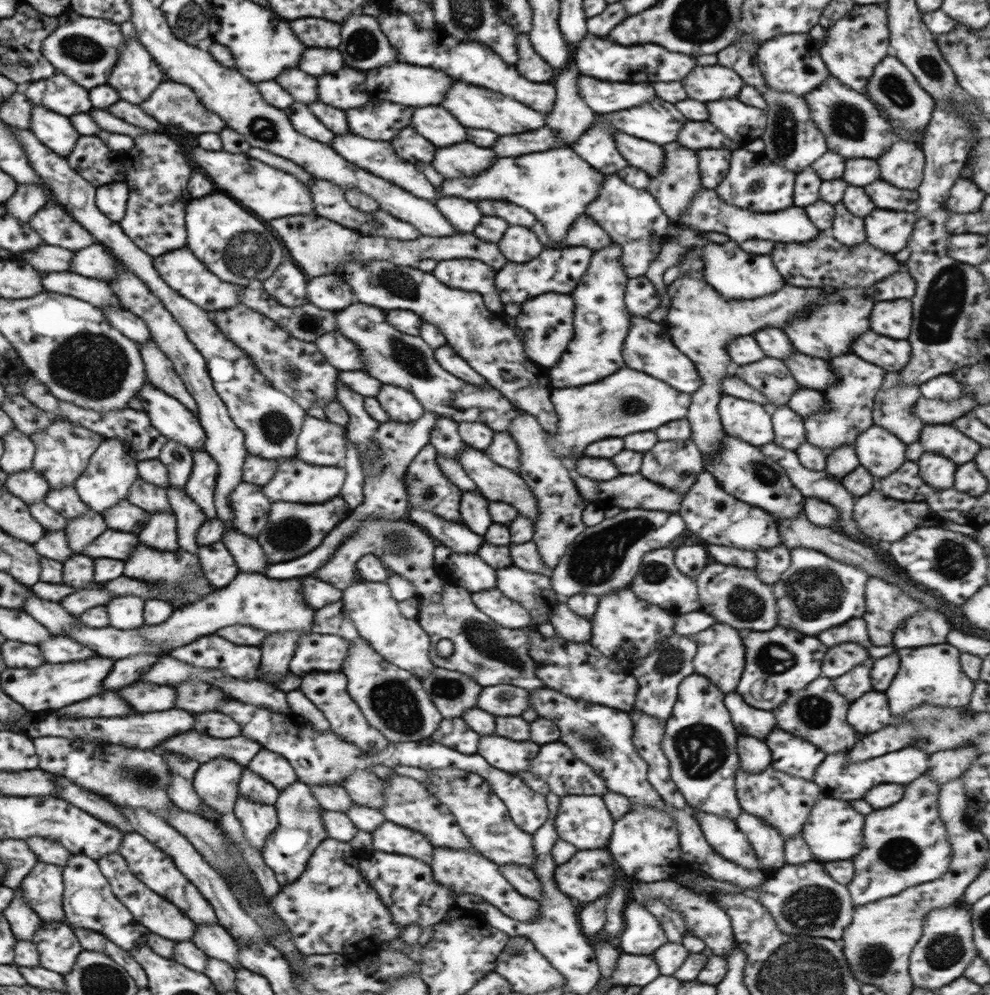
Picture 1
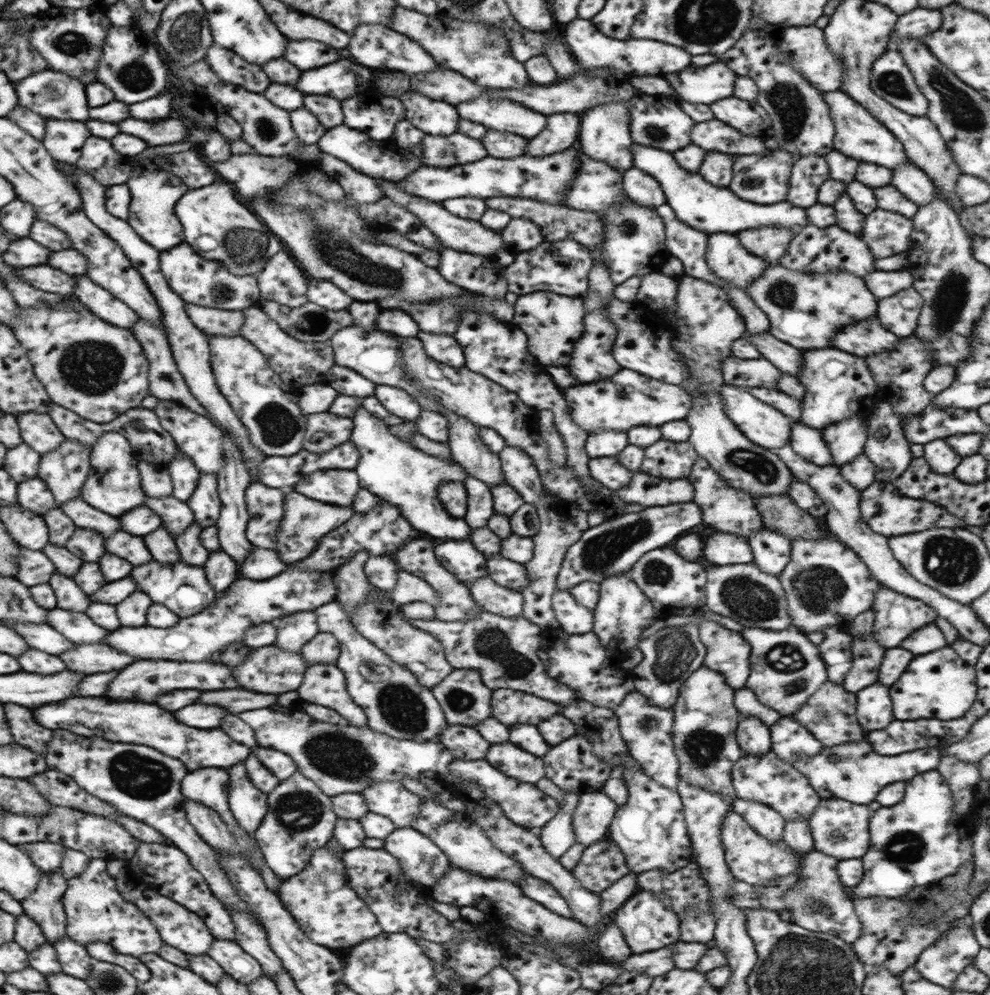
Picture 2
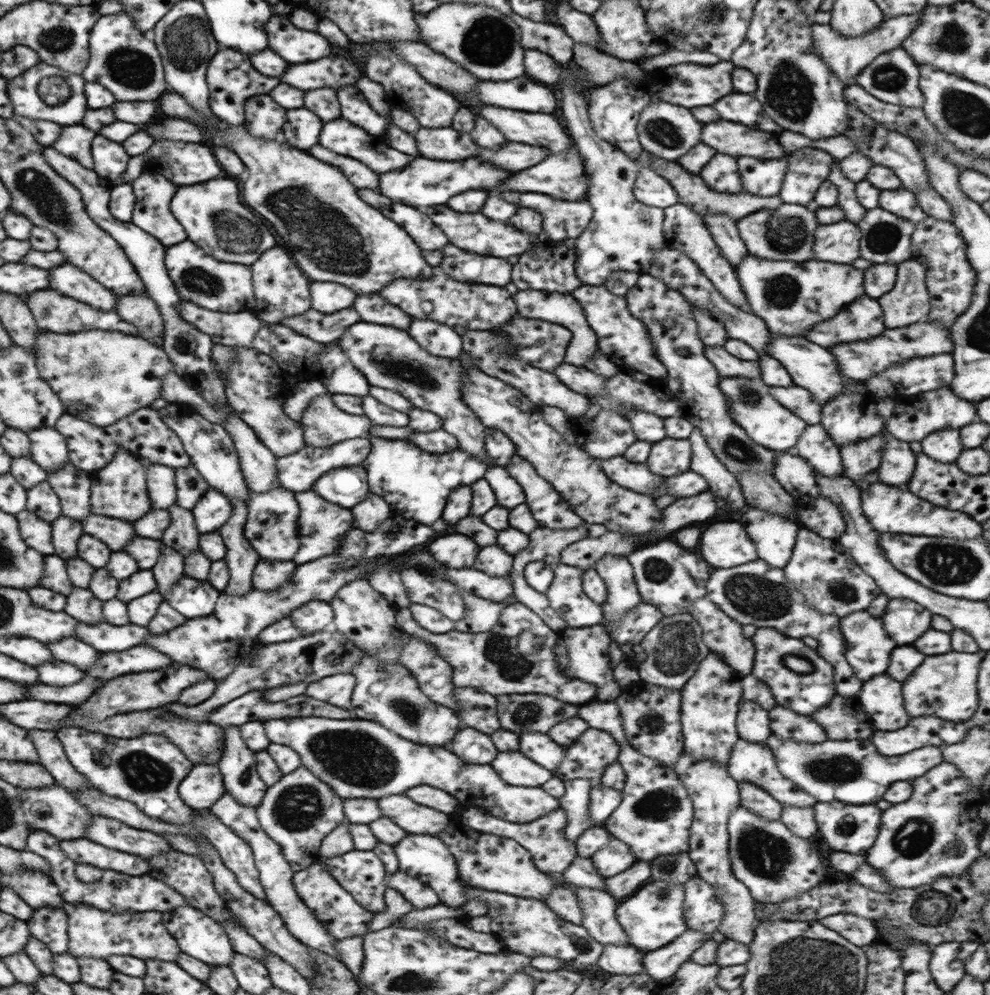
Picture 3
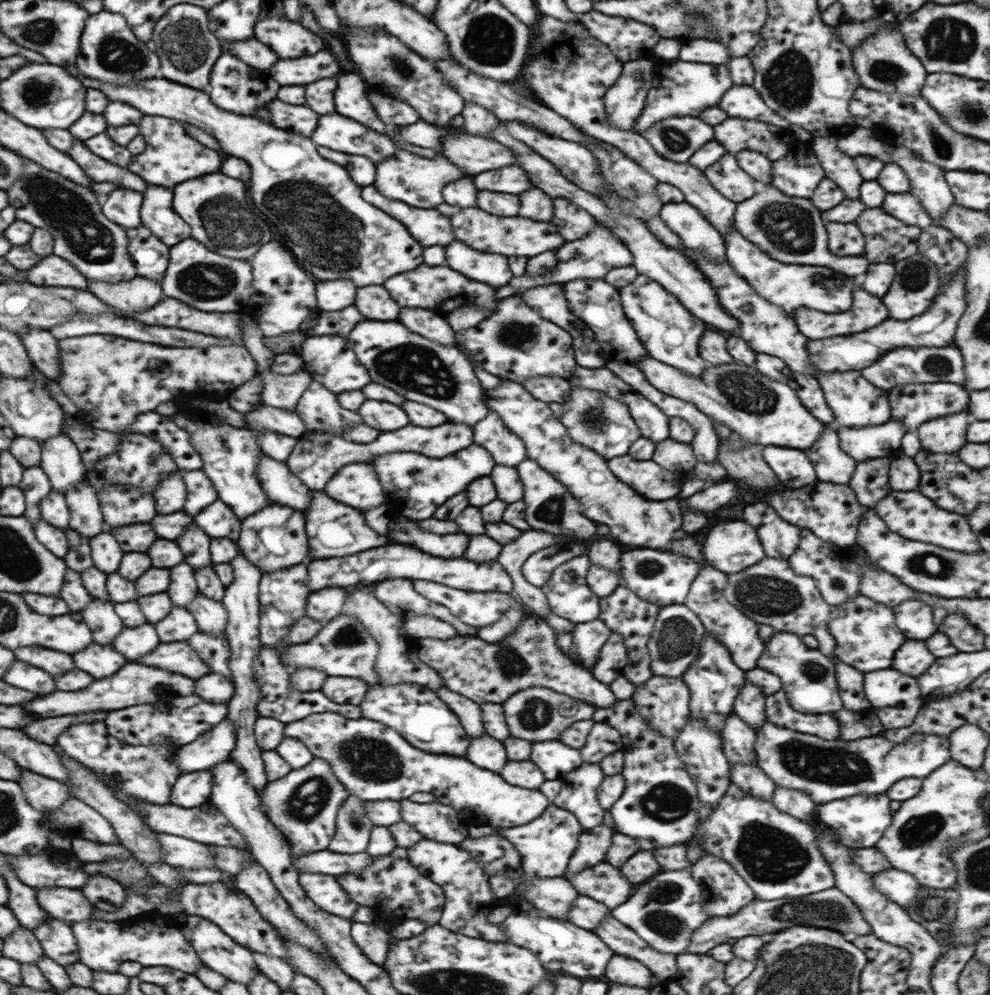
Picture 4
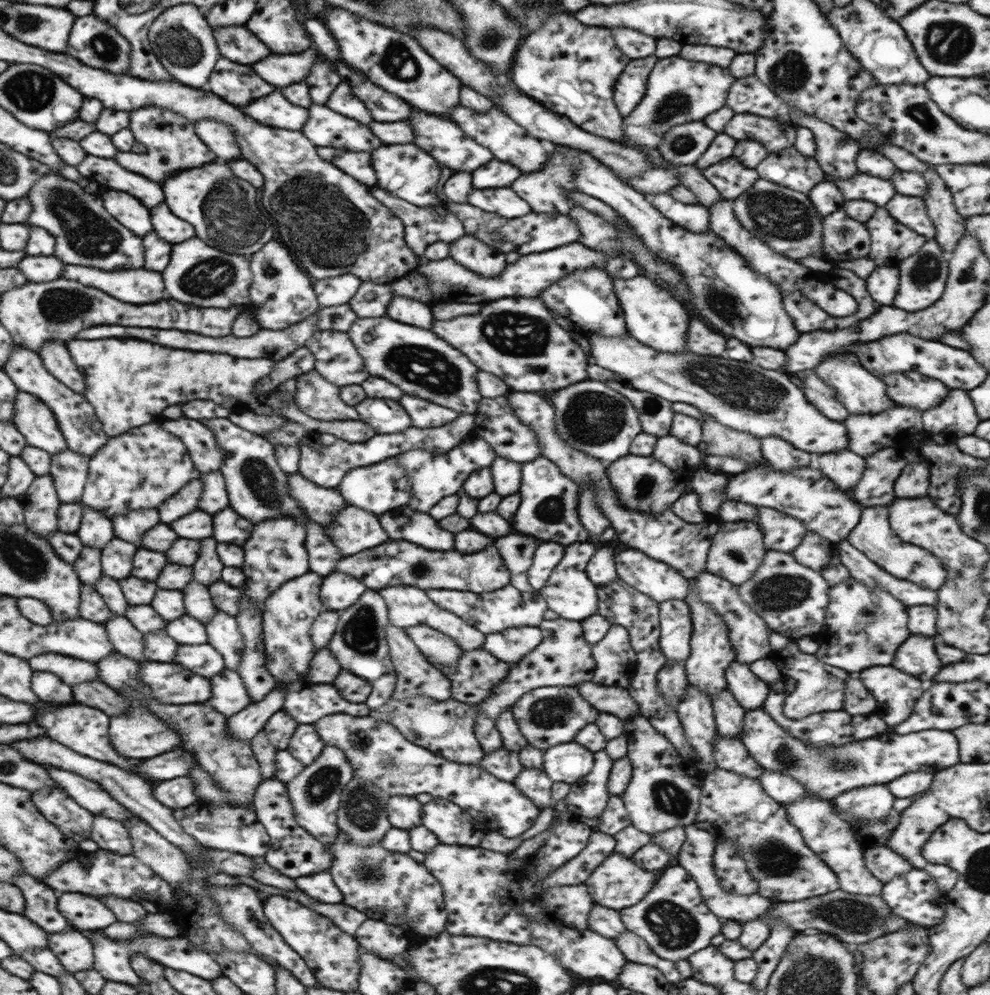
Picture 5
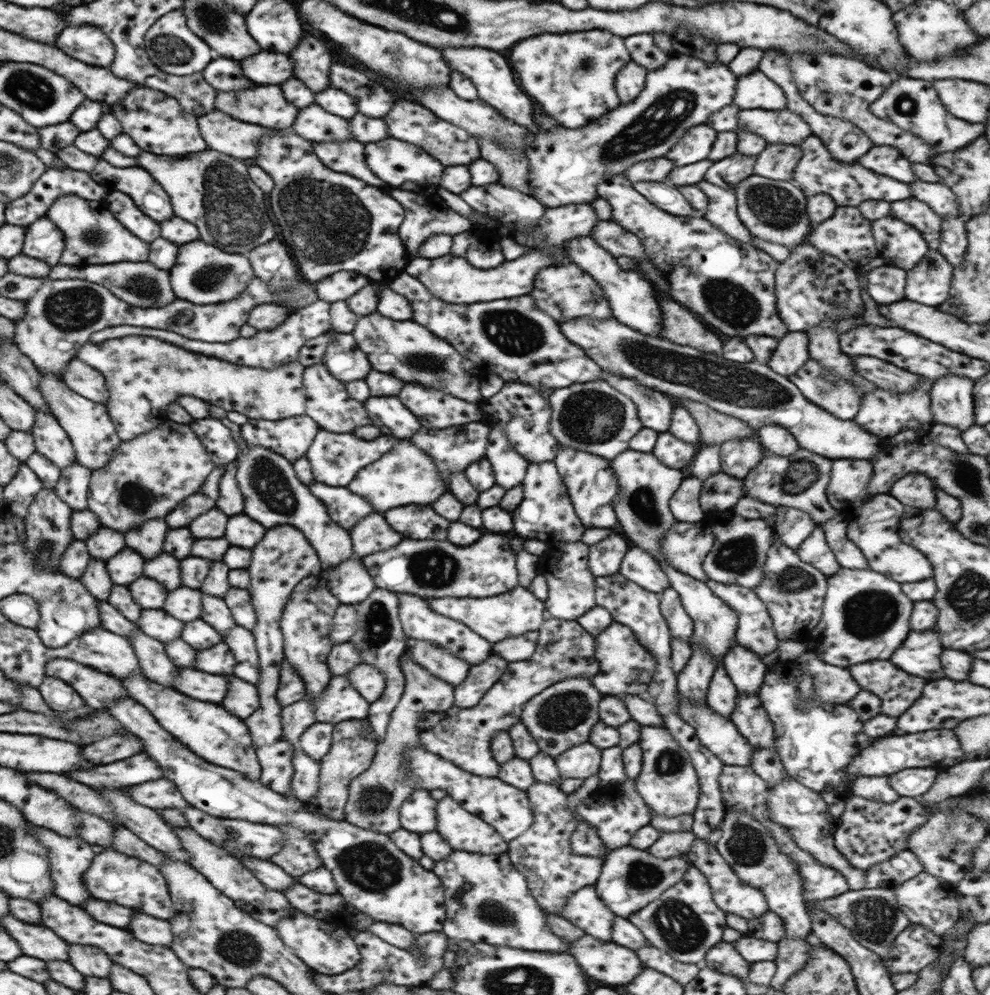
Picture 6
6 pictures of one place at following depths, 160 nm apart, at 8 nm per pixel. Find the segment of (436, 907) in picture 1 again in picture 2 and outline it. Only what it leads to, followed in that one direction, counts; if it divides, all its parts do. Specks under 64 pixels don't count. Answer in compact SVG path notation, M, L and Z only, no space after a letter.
M356 847L341 855L345 864L345 876L350 888L365 900L370 910L377 916L383 932L406 933L411 937L423 938L438 944L449 943L455 937L454 923L438 914L427 904L433 899L432 888L406 877L401 862L382 849Z

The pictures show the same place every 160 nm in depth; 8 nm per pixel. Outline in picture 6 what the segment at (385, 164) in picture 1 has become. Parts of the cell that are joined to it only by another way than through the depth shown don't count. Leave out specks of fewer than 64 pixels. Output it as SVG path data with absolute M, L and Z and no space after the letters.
M312 104L304 110L300 110L294 132L310 142L346 142L352 140L352 132L348 126L348 120L336 118L334 114L328 114L320 106Z

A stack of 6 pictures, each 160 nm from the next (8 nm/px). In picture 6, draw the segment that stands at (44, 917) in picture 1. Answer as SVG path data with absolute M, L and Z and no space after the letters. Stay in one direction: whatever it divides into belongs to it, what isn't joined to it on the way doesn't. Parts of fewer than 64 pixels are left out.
M69 943L68 962L84 977L104 978L110 976L113 962L102 949L92 945Z

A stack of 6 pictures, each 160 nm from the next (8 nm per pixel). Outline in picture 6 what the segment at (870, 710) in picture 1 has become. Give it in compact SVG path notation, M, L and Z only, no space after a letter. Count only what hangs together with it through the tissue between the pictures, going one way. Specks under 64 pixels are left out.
M872 660L849 667L862 689L882 700L882 713L900 716L921 695L927 680L898 670L889 660Z

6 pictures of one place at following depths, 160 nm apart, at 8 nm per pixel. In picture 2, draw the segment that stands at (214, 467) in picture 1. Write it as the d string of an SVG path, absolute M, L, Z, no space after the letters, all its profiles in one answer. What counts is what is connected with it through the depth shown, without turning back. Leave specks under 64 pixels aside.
M201 473L196 490L186 504L192 510L195 522L200 524L200 528L215 526L222 510L222 503L218 497L217 476Z

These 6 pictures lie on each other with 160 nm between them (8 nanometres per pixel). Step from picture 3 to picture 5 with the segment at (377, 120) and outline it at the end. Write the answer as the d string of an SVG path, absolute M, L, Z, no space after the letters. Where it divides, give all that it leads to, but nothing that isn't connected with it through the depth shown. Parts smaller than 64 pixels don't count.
M346 80L334 90L334 94L330 96L330 100L328 100L326 106L328 106L330 110L336 110L338 114L344 114L344 116L348 116L348 118L358 120L360 124L370 124L370 122L372 122L372 116L370 116L368 108L366 108L364 102L352 92L352 88Z

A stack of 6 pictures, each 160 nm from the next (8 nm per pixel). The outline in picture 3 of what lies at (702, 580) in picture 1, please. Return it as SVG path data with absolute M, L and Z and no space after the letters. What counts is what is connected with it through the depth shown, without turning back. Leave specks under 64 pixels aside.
M759 559L734 568L713 569L707 580L705 597L715 602L720 610L740 625L772 628L792 638L816 638L819 642L818 654L834 666L834 682L838 694L846 698L858 696L863 682L854 676L854 669L848 664L845 638L840 634L840 619L833 614L822 614L809 606L804 595L796 590L782 569L770 567Z

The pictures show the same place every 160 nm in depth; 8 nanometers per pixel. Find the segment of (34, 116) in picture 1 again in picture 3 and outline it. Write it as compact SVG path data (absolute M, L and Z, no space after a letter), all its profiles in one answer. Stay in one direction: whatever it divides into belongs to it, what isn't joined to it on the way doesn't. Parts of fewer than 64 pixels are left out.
M82 124L63 126L60 138L52 144L52 147L60 154L93 170L90 144L94 138L94 131Z

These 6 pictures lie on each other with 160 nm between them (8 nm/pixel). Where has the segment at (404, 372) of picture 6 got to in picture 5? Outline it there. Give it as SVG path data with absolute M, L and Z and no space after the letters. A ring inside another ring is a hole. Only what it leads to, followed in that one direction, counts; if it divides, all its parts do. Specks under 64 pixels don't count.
M357 318L348 329L366 370L372 376L396 384L402 392L445 406L458 414L476 415L482 395L478 390L478 367L430 329L416 328L390 318ZM404 372L414 372L414 380L404 380Z

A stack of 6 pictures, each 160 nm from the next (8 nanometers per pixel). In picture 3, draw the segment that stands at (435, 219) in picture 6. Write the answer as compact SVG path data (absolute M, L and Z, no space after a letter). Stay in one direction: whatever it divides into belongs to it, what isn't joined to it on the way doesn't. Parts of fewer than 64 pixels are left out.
M370 192L370 205L376 206L386 218L400 224L420 248L438 250L448 244L448 238L442 234L440 228L432 224L432 220L422 208L410 208L400 202L392 202L390 198L384 198L376 192Z

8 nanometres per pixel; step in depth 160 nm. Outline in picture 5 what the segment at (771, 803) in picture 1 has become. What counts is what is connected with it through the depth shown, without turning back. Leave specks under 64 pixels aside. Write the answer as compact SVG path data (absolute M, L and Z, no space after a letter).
M726 689L712 698L716 728L724 738L739 738L743 729L745 708L734 698L732 692Z

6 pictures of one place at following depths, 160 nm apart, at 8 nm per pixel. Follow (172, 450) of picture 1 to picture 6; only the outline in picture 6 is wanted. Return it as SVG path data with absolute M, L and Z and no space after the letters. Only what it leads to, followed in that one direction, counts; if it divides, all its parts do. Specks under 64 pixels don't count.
M237 460L225 465L225 471L221 474L218 484L220 496L216 500L215 508L223 511L228 517L244 513L244 495L236 481L236 467Z

